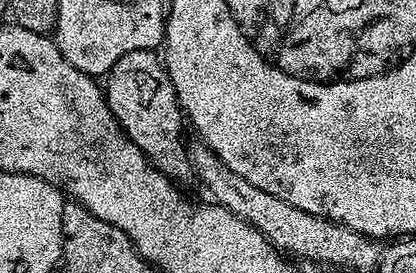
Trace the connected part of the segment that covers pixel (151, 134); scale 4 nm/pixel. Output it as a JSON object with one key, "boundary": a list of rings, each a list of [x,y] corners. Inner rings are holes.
{"boundary":[[[150,50],[126,52],[114,64],[114,68],[106,75],[108,86],[103,87],[108,100],[110,112],[123,127],[126,136],[148,157],[156,169],[161,170],[167,178],[193,177],[192,165],[188,159],[186,137],[186,118],[180,108],[180,102],[174,92],[174,84],[170,80],[161,55]]]}

